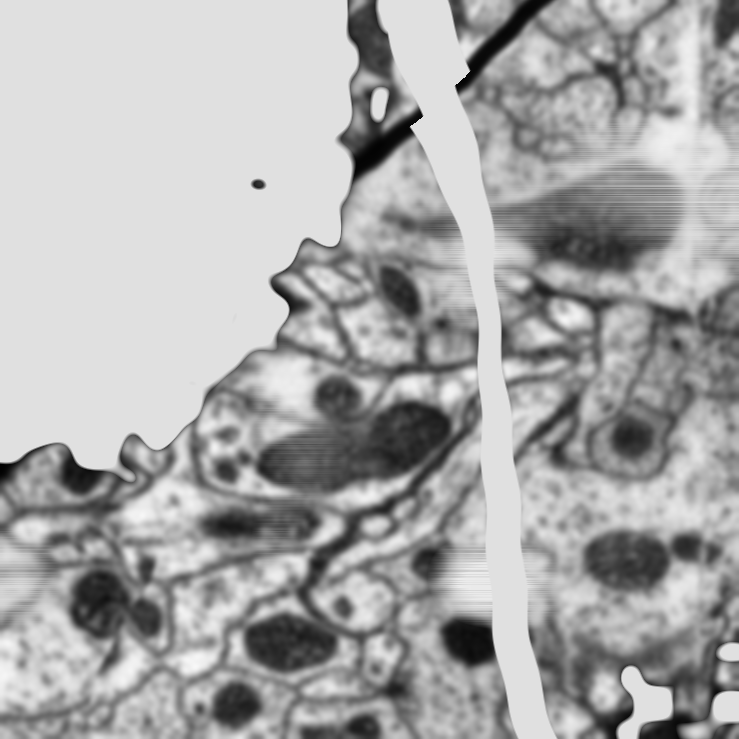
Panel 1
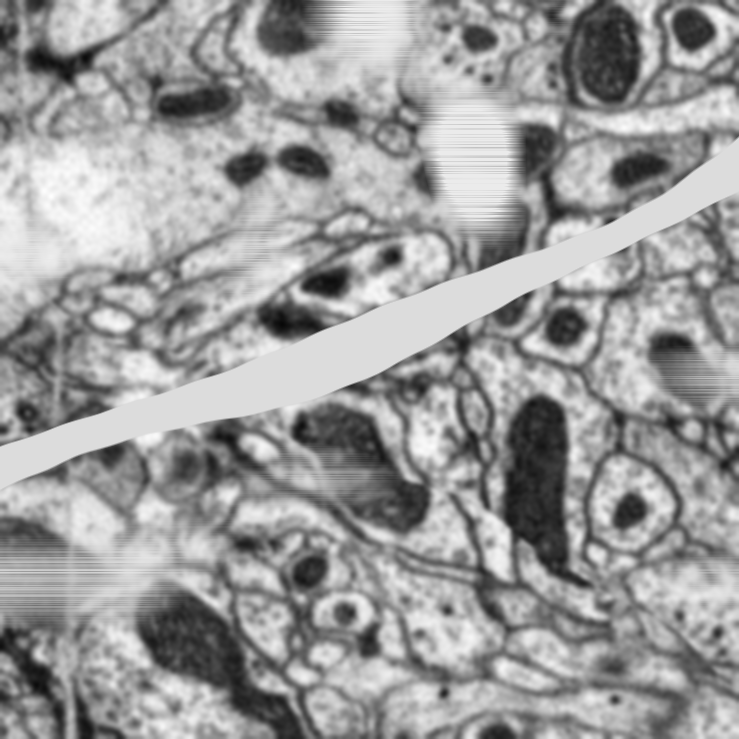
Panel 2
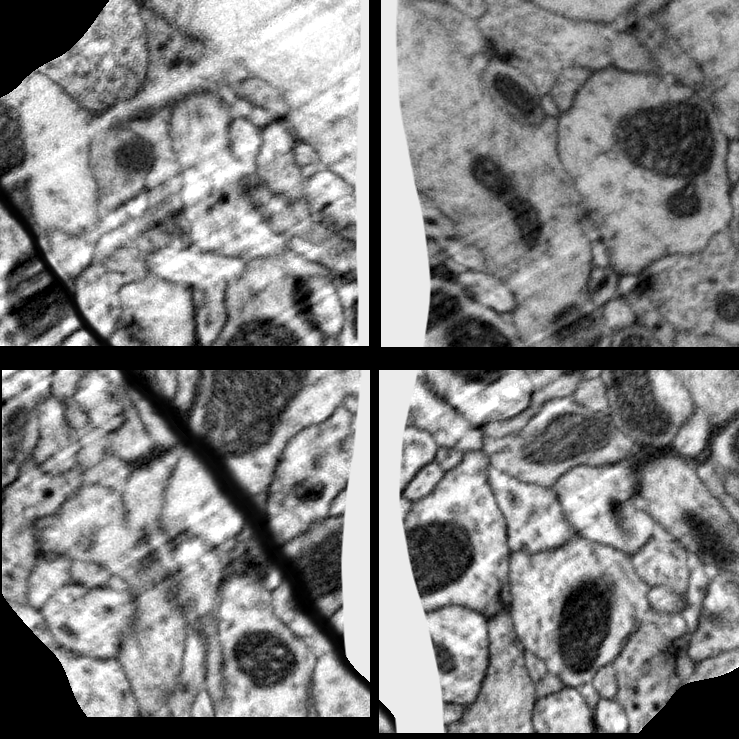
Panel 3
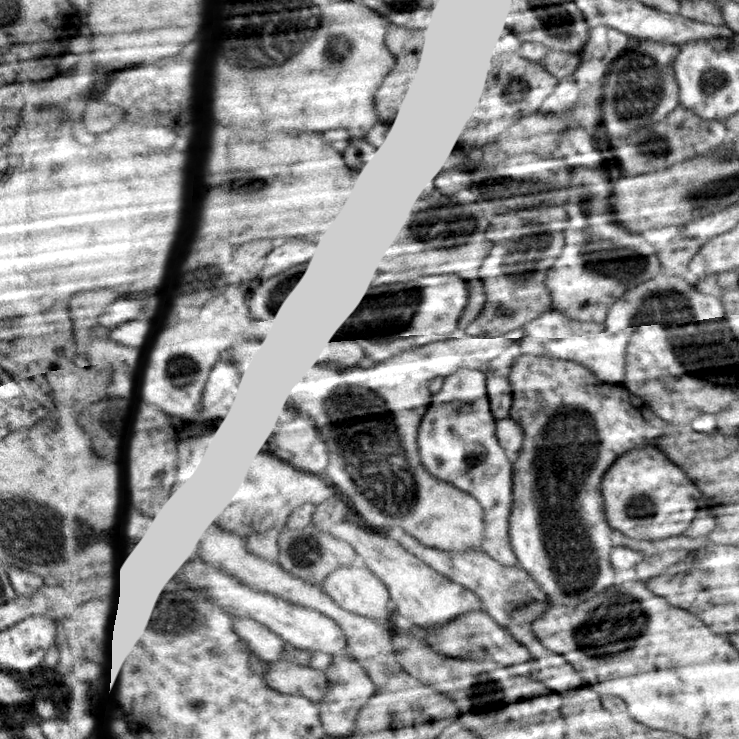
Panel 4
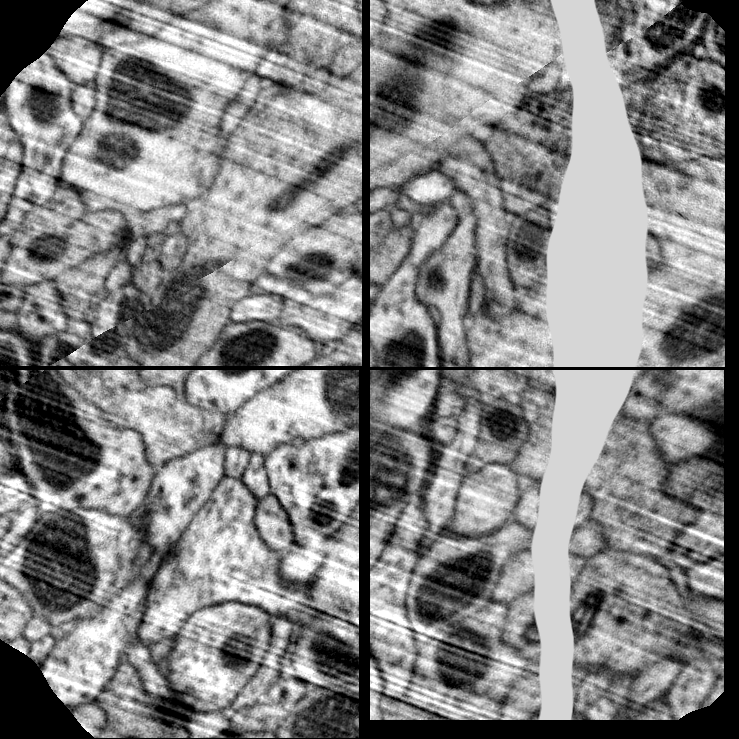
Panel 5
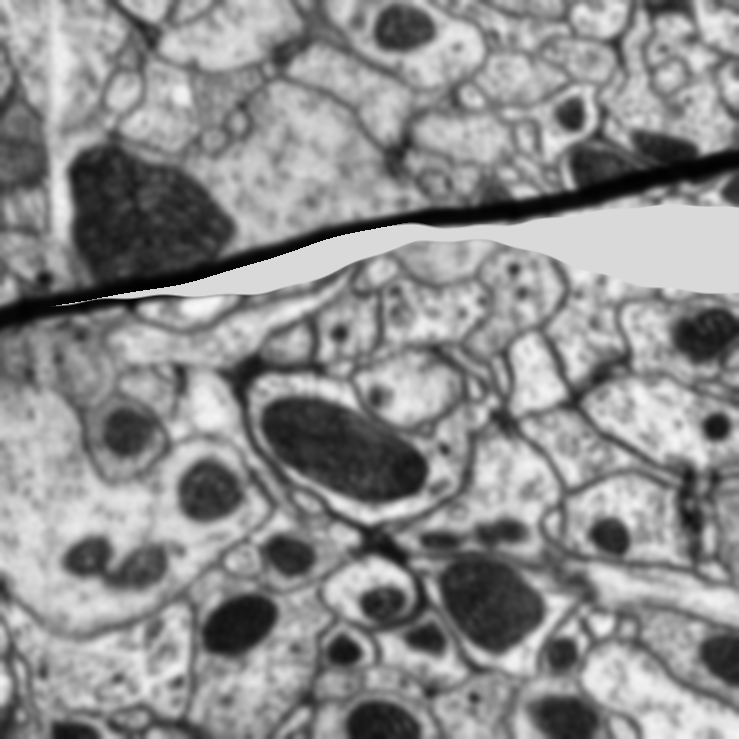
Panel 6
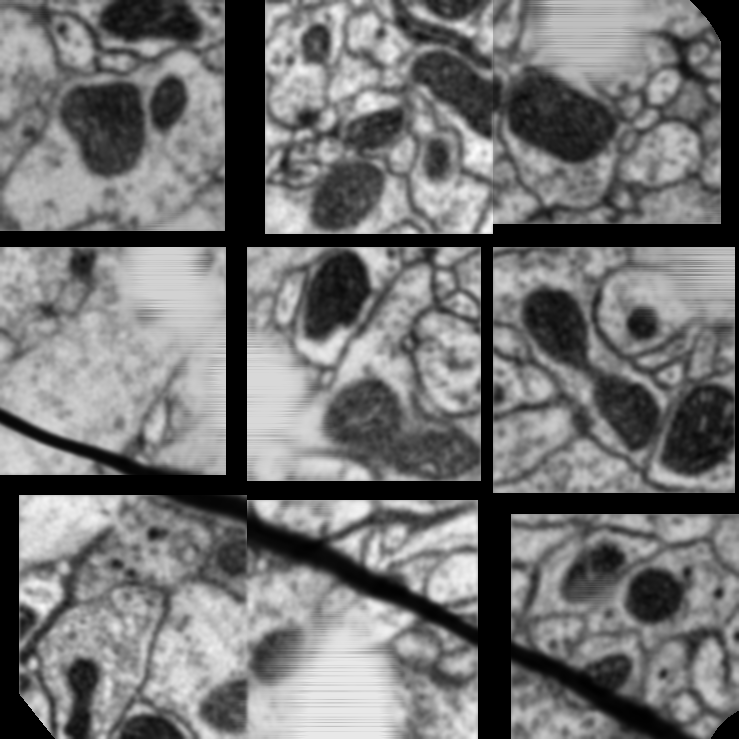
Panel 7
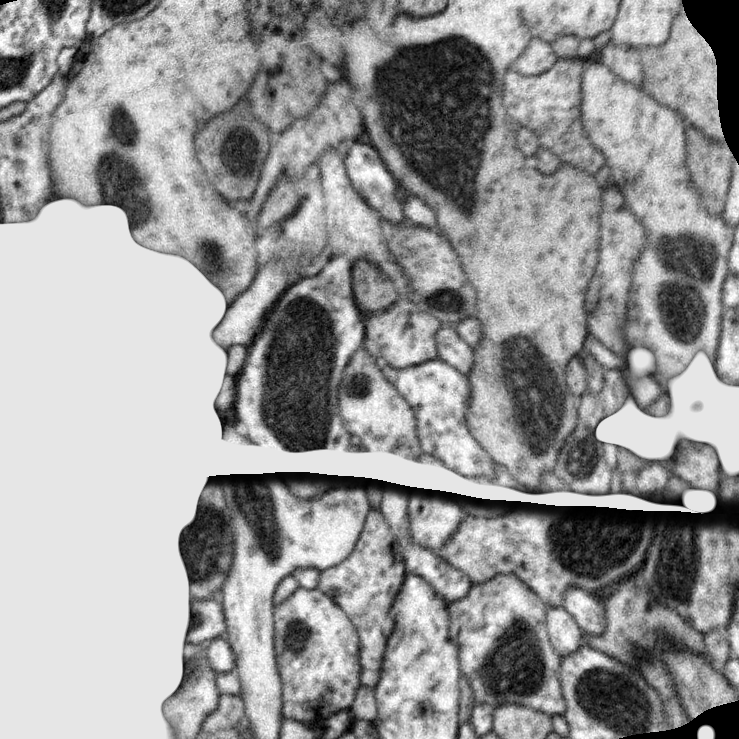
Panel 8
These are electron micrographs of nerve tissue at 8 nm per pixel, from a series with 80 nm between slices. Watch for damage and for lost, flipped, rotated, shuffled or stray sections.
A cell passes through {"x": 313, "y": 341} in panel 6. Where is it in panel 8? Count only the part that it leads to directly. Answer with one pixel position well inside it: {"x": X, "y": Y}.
{"x": 373, "y": 295}

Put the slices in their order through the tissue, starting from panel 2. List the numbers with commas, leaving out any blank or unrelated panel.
2, 3, 4, 7, 5, 1, 8, 6

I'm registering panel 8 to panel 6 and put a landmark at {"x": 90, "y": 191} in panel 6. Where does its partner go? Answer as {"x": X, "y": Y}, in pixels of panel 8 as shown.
{"x": 446, "y": 59}

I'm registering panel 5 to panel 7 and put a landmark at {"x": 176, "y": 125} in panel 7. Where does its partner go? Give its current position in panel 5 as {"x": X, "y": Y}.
{"x": 138, "y": 163}

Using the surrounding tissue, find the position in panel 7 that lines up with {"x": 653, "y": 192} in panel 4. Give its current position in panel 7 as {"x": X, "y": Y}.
{"x": 487, "y": 33}

